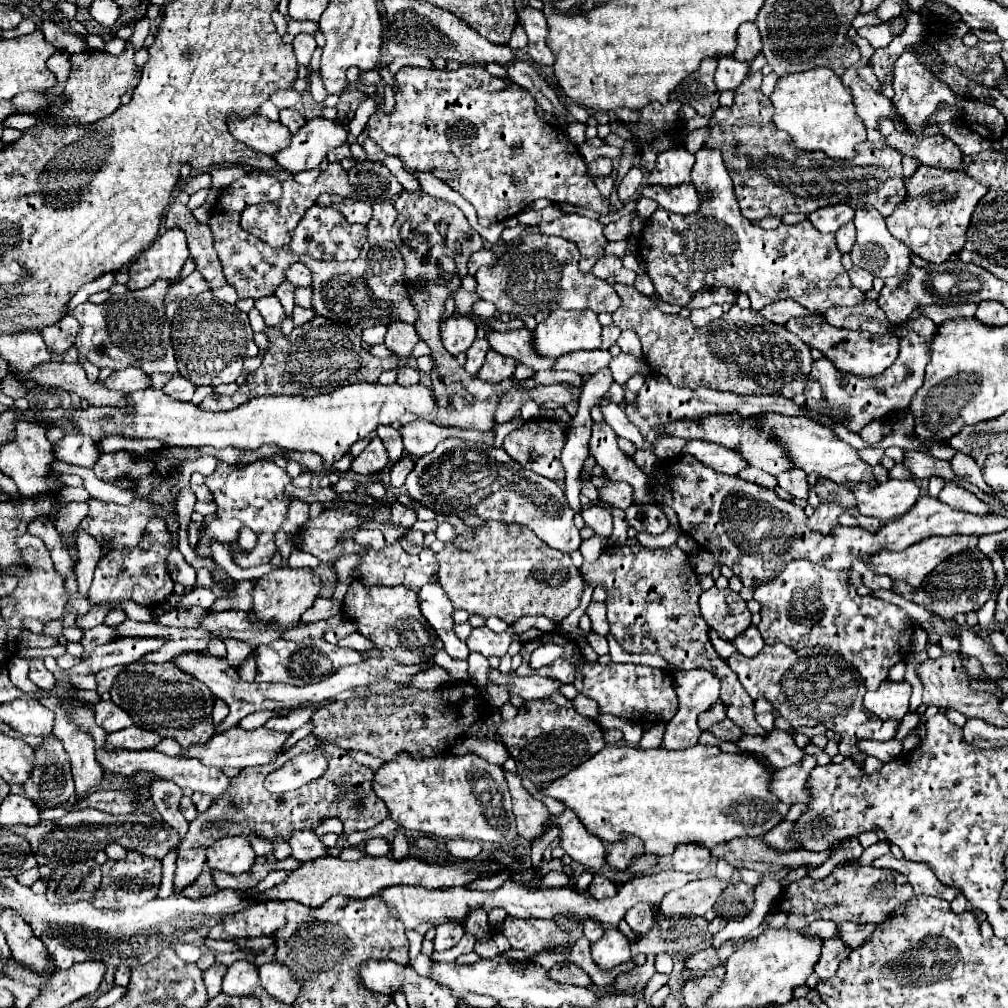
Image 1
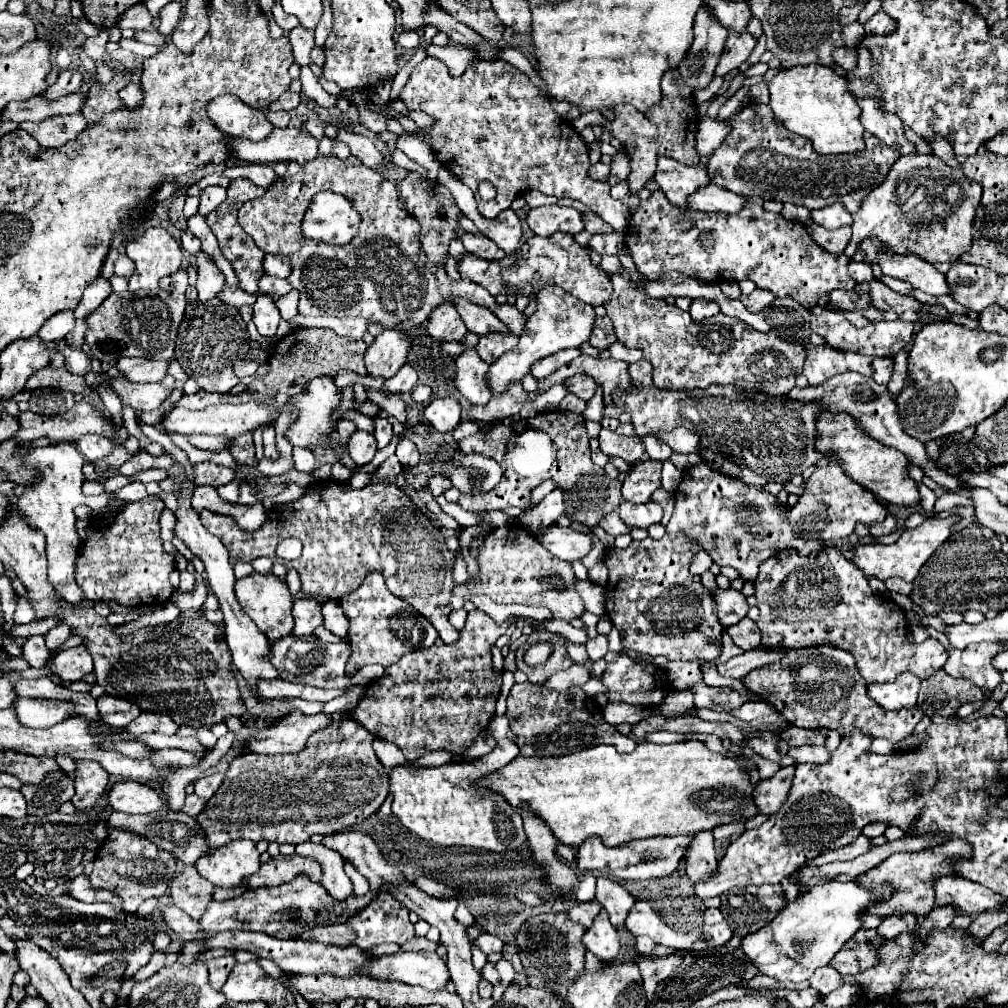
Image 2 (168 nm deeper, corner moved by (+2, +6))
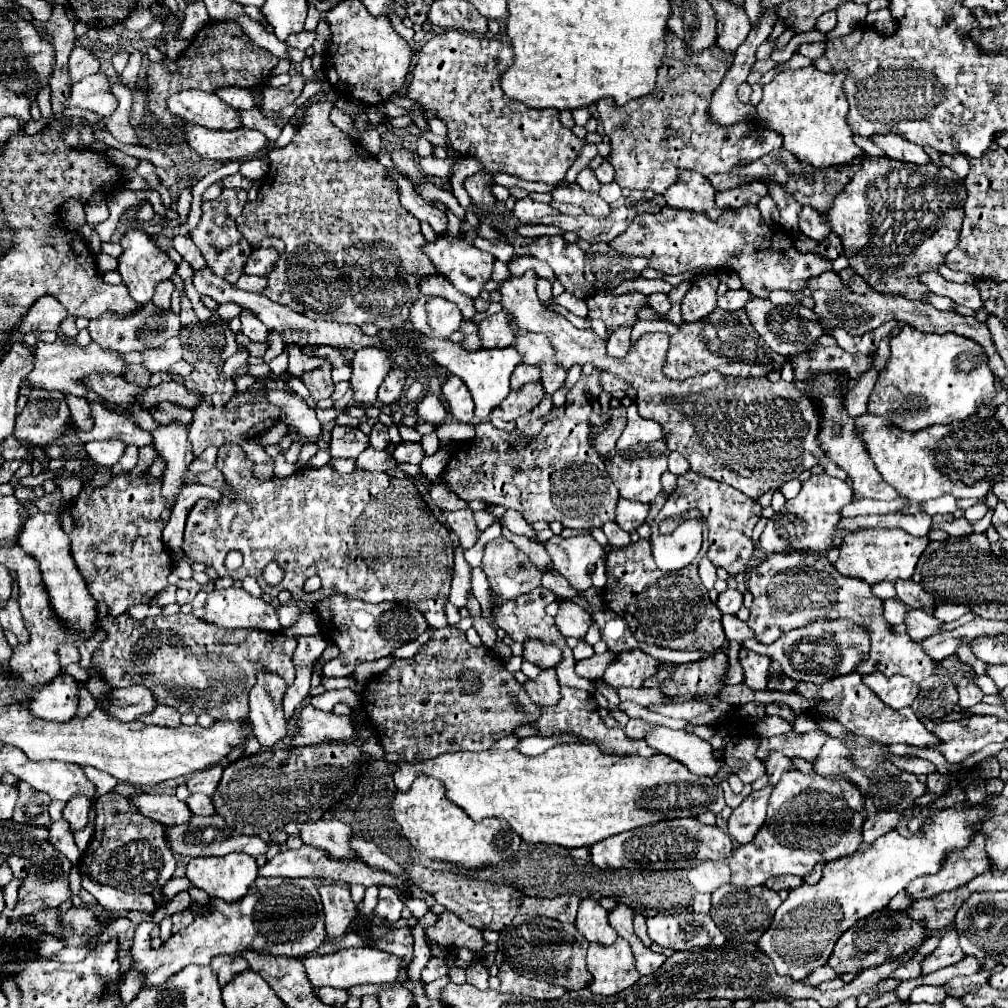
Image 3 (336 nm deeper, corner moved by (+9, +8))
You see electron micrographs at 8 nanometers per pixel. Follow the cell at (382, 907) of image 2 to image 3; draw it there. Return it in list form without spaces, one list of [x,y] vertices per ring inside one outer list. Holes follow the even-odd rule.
[[[380,886],[380,900],[378,900],[374,914],[380,918],[386,918],[388,922],[398,922],[402,908],[404,908],[404,902],[396,894],[396,890]]]

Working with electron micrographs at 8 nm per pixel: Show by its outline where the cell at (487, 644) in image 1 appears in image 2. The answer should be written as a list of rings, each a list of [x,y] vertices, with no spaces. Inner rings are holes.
[[[481,610],[469,612],[465,628],[459,632],[459,640],[455,644],[443,644],[443,640],[437,640],[431,648],[415,650],[389,666],[375,684],[371,682],[367,686],[349,716],[355,722],[361,722],[361,726],[365,726],[365,730],[369,730],[373,736],[397,744],[409,762],[435,750],[451,750],[455,754],[463,752],[495,716],[495,700],[501,690],[501,676],[493,670],[491,646],[511,624],[515,624],[515,620],[517,616],[509,616],[503,624],[497,624]]]

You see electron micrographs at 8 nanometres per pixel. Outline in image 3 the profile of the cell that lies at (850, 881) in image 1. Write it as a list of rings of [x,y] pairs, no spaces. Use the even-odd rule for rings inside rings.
[[[976,834],[972,844],[966,850],[952,852],[946,858],[946,862],[944,862],[944,866],[938,874],[912,880],[910,886],[908,886],[908,892],[916,900],[924,900],[924,898],[930,898],[934,894],[964,886],[972,878],[990,870],[992,864],[990,864],[990,858],[984,852],[984,842],[986,842],[986,836]]]

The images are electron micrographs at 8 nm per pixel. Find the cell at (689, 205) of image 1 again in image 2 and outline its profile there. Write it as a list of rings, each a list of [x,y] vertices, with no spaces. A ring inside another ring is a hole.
[[[701,186],[697,194],[689,196],[689,208],[703,212],[737,212],[745,204],[745,198],[737,194],[729,194],[729,190],[721,186]]]

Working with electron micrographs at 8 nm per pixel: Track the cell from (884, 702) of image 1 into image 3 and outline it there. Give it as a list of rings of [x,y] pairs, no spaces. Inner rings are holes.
[[[872,672],[862,678],[886,706],[896,710],[910,706],[920,692],[920,686],[908,676],[884,676],[882,672]]]

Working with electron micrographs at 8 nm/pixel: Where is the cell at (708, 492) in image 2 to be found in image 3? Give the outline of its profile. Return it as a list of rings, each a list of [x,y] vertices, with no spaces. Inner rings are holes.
[[[686,472],[686,474],[678,476],[678,488],[668,496],[664,508],[654,518],[652,534],[659,532],[660,522],[664,518],[676,516],[676,514],[692,510],[692,508],[698,508],[702,512],[704,520],[708,522],[708,532],[710,532],[708,558],[714,564],[714,568],[724,568],[730,576],[746,572],[750,556],[754,554],[754,544],[752,544],[750,536],[752,536],[756,522],[760,520],[760,512],[762,512],[760,504],[728,484],[698,476],[696,472]]]

